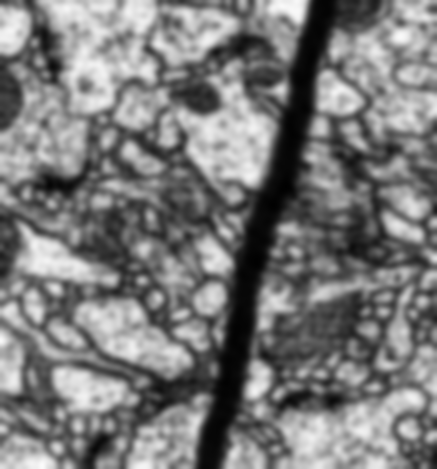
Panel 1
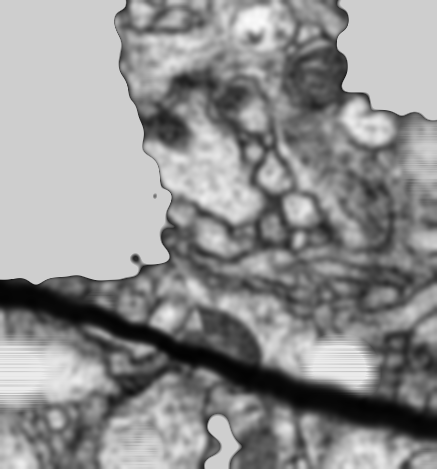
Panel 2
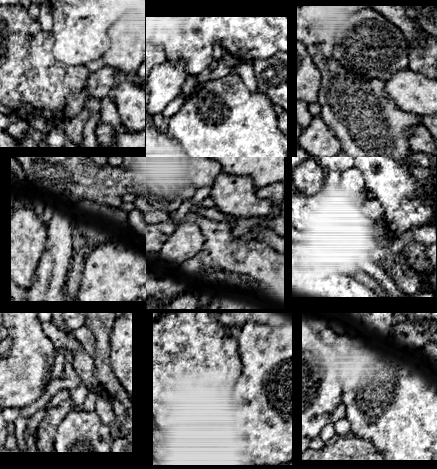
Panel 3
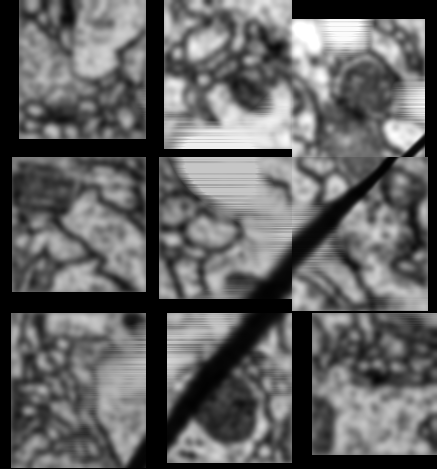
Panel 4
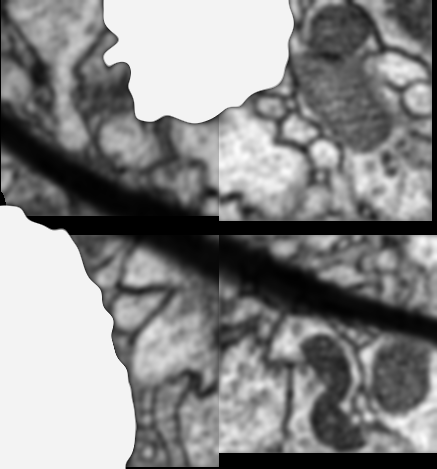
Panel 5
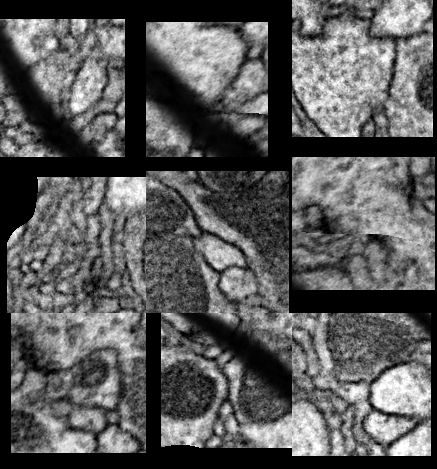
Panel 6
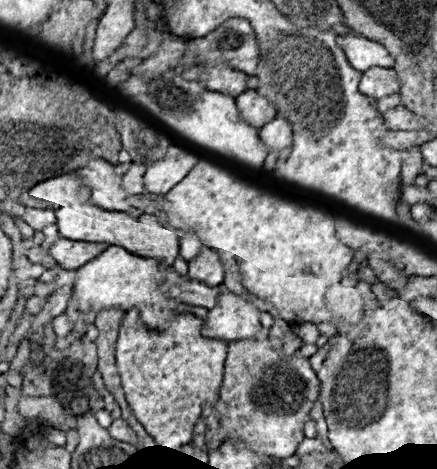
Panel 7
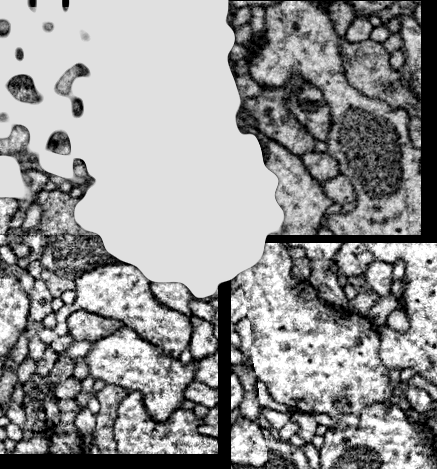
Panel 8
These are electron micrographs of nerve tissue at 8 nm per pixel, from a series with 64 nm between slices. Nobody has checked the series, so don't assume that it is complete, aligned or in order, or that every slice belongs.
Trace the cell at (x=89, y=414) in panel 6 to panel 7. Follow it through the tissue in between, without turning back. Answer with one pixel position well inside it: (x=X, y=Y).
(x=217, y=76)

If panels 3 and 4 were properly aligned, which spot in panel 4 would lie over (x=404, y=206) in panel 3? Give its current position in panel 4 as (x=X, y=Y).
(x=366, y=229)

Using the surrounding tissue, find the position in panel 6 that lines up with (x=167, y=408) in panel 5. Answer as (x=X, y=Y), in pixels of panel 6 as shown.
(x=135, y=241)

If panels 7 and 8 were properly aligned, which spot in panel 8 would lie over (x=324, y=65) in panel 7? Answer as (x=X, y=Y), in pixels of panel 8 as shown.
(x=388, y=143)

